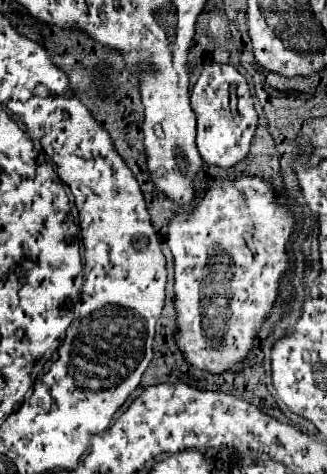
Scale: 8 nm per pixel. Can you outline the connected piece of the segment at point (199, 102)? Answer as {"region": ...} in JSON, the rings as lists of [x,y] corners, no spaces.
{"region":[[[207,65],[191,91],[191,107],[197,115],[197,149],[201,159],[221,169],[241,163],[257,129],[257,111],[245,77],[231,65]]]}

